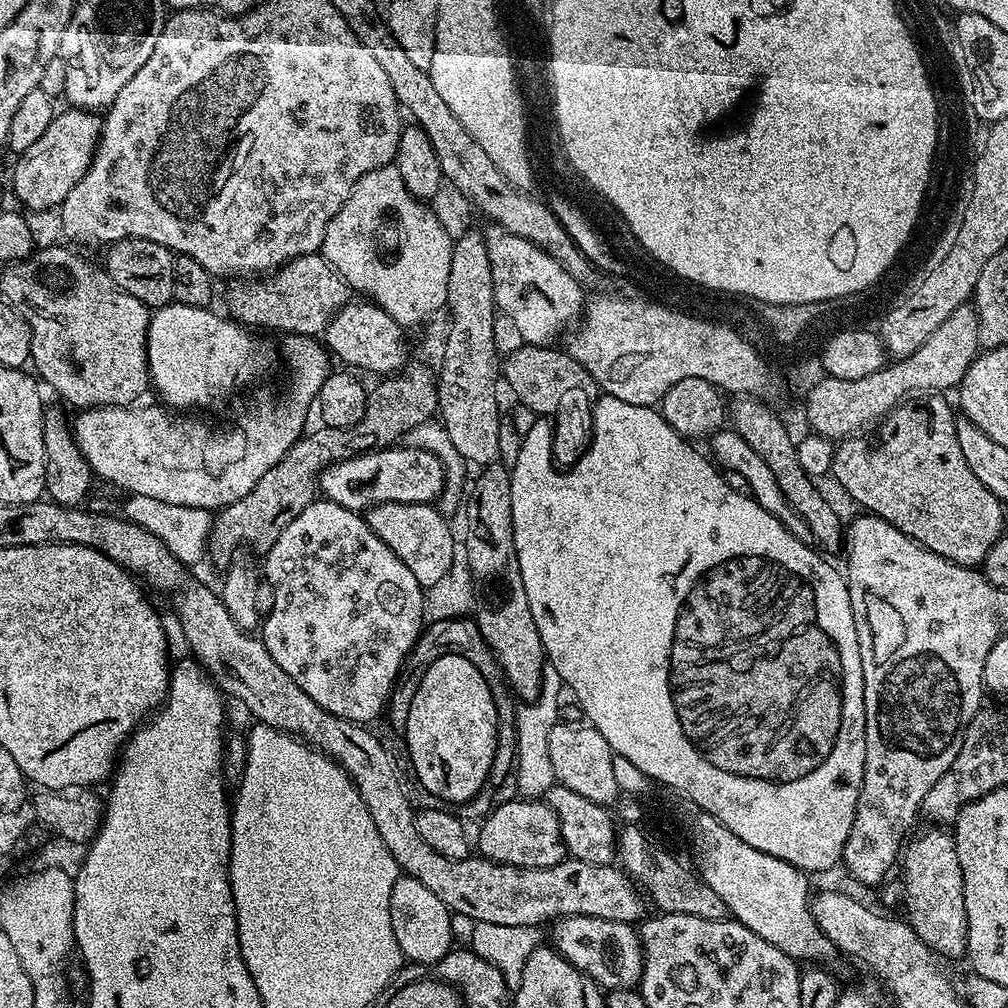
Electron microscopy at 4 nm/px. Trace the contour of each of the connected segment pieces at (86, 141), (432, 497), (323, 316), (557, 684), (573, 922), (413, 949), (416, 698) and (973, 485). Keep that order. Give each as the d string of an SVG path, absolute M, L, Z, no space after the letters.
M69 107L67 111L57 111L46 134L42 134L42 138L38 138L30 150L19 153L17 160L20 161L12 172L12 188L17 198L25 204L25 209L33 208L36 212L55 209L66 194L74 190L78 178L82 178L90 166L96 143L100 140L101 117L95 111L82 108Z
M393 446L377 448L374 452L364 452L354 458L346 458L342 462L332 464L320 474L318 488L330 501L338 502L338 506L346 506L346 510L363 513L376 504L386 502L402 502L403 504L432 504L439 501L444 492L444 463L434 454L421 448Z
M320 254L299 256L286 262L271 274L264 274L259 278L240 278L232 283L237 284L232 284L228 288L229 310L227 309L227 311L230 313L231 319L256 330L277 328L280 334L319 337L323 333L324 327L336 317L338 310L342 310L342 306L349 303L350 300L348 283Z
M551 666L544 669L544 681L538 698L531 702L524 702L516 710L516 762L514 775L516 790L524 798L543 797L557 783L554 766L550 763L550 730L561 719L560 692L562 681L558 670Z
M564 916L551 925L551 947L559 952L566 962L582 970L601 989L635 989L644 968L644 952L641 950L637 929L628 923L610 922L606 918L589 916Z
M403 874L397 876L390 890L390 926L394 930L394 938L398 938L398 946L405 961L413 965L436 965L454 947L452 920L453 913L449 912L442 898L437 898L428 887L422 886L418 878Z
M458 654L440 656L426 670L408 705L410 714L402 735L422 786L437 801L449 805L474 799L480 787L487 785L496 749L496 707L486 678L482 678L474 662L466 662Z
M928 394L893 408L879 425L880 441L873 448L864 440L856 440L860 438L839 441L830 476L844 487L845 494L854 503L864 507L861 509L865 513L881 516L890 526L902 530L902 534L917 540L934 554L945 556L964 568L976 568L983 565L994 542L1005 535L1006 508L986 486L982 486L982 482L978 482L978 478L974 478L974 470L966 466L966 458L958 447L954 408L952 412L944 399L940 394Z

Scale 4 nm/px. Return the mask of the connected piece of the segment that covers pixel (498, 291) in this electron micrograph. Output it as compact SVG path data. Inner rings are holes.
M492 224L488 228L483 237L490 255L497 309L508 316L523 343L540 347L553 343L553 339L565 331L566 324L579 319L586 302L583 285L552 255L528 239L510 234L500 225Z

